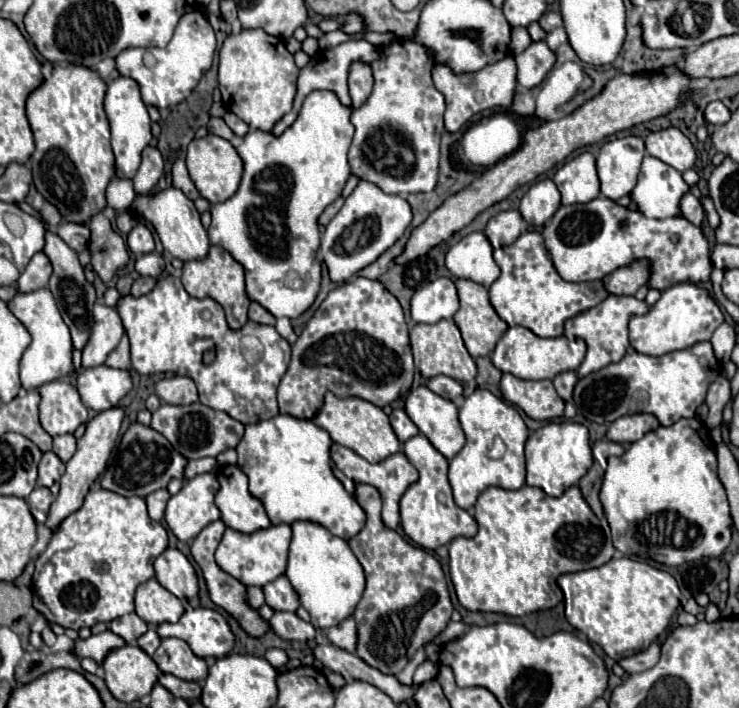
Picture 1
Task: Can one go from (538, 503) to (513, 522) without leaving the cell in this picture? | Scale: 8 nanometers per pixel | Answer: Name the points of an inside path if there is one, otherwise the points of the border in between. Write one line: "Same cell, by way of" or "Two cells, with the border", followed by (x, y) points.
Same cell, by way of (529, 508), (527, 518)

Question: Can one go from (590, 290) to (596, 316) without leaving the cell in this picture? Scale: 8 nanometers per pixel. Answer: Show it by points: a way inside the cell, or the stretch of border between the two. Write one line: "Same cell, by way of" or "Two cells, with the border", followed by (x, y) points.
Two cells, with the border (564, 334), (564, 324), (567, 319), (595, 305), (599, 305), (608, 295)

